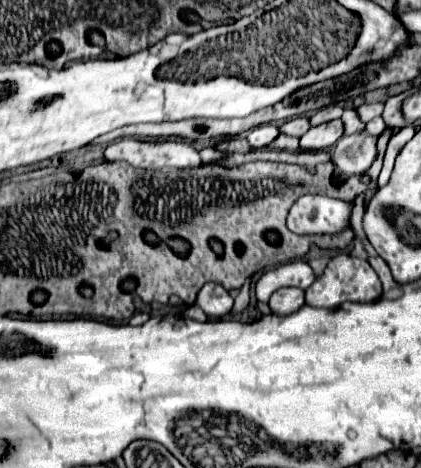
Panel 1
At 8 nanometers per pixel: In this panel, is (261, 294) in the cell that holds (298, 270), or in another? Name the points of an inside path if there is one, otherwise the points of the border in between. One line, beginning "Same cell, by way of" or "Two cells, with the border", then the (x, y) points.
Same cell, by way of (295, 270)

